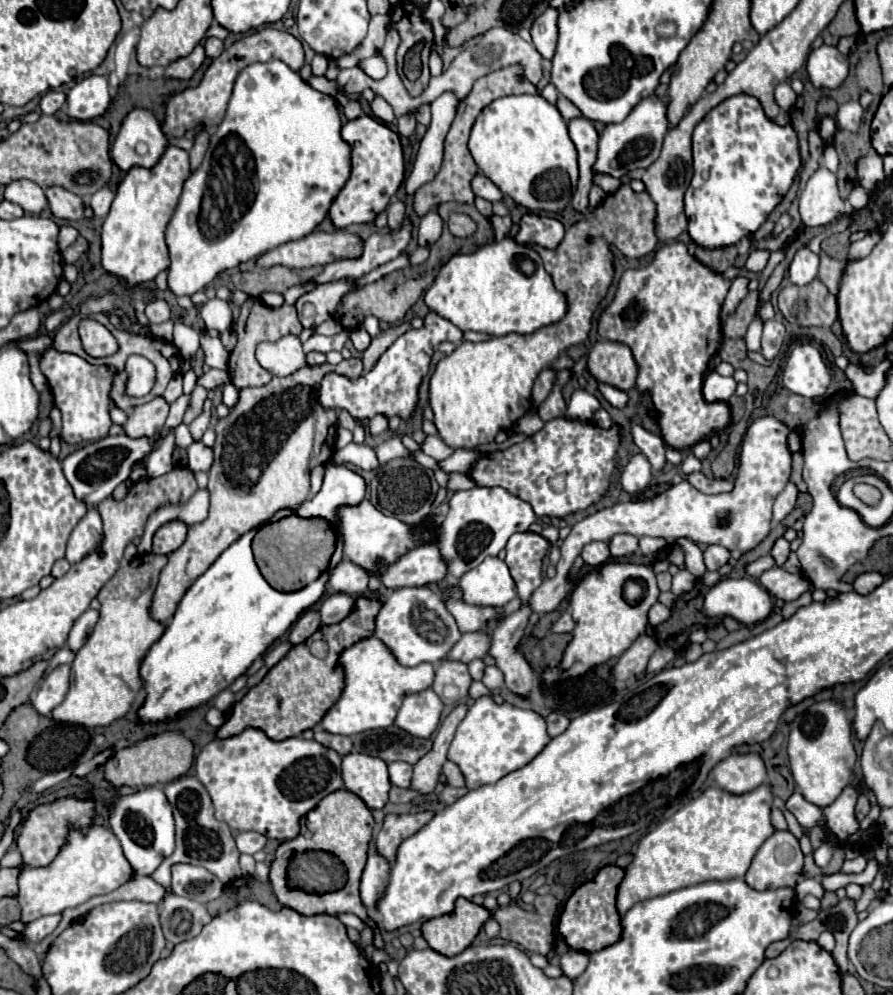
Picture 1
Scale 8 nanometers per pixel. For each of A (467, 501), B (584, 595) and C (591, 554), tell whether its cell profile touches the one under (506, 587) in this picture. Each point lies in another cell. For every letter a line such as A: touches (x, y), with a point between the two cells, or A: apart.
A: touches (475, 566)
B: apart
C: apart

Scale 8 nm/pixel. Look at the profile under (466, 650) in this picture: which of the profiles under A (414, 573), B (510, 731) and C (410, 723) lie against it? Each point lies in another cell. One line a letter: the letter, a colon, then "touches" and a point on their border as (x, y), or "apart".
A: apart
B: apart
C: apart

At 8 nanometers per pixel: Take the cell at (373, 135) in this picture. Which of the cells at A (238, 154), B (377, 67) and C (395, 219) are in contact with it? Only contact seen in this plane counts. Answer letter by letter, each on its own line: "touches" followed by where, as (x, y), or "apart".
A: touches (350, 168)
B: apart
C: touches (389, 202)

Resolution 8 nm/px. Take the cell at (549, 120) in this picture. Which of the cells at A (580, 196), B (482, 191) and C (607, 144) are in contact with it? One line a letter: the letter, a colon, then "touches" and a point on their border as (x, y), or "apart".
A: touches (576, 159)
B: touches (491, 181)
C: apart

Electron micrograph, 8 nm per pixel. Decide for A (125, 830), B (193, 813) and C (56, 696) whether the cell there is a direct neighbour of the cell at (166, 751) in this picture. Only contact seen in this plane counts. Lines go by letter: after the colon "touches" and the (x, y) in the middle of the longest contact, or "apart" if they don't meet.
A: touches (150, 785)
B: touches (176, 778)
C: apart

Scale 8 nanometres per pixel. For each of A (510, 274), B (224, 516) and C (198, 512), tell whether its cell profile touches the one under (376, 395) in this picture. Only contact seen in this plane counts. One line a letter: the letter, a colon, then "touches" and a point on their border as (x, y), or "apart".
A: touches (447, 320)
B: touches (341, 374)
C: apart

